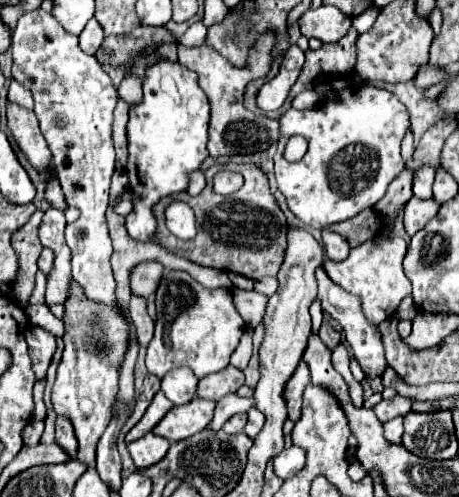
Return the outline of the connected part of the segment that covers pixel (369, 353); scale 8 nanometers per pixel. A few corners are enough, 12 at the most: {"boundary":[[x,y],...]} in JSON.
{"boundary":[[323,271],[317,301],[345,333],[363,373],[385,367],[381,333],[361,313],[359,299]]}

